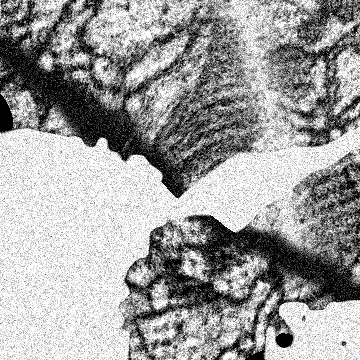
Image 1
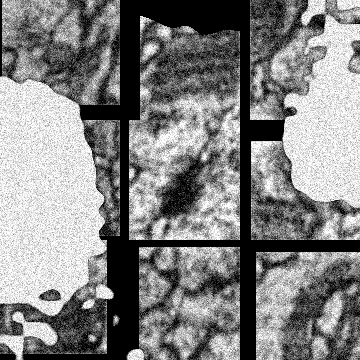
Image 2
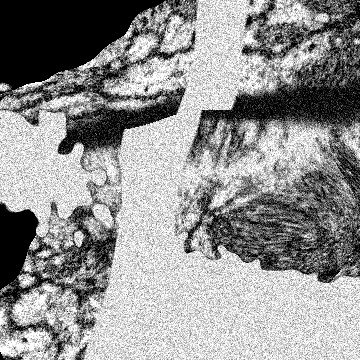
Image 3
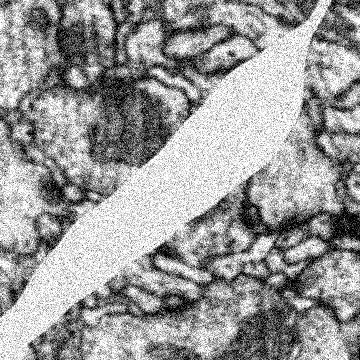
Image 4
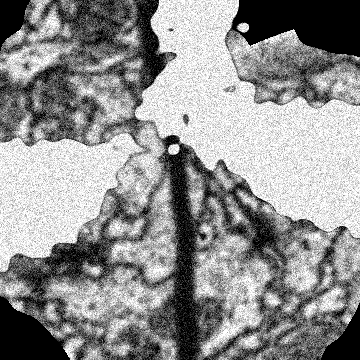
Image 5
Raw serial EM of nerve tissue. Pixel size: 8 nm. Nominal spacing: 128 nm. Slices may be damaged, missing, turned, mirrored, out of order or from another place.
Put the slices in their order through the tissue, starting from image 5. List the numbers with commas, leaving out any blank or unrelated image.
5, 2, 4, 1, 3

